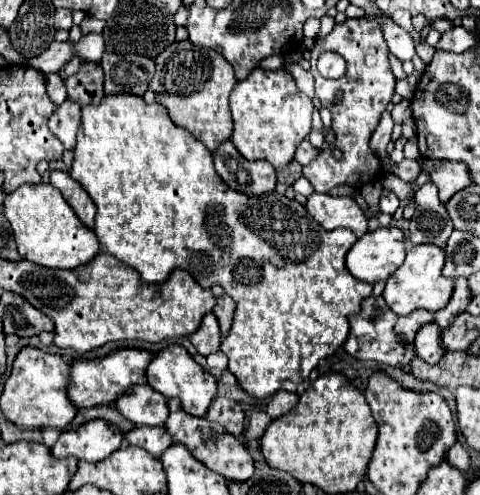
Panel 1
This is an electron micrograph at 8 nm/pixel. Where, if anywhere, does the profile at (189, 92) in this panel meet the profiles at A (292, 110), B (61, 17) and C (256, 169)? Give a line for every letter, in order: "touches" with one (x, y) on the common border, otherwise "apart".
A: touches (230, 111)
B: apart
C: touches (221, 144)

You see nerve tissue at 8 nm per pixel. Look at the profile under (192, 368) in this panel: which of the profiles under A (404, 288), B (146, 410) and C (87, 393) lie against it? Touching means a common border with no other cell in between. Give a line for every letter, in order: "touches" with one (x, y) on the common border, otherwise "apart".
A: apart
B: touches (157, 391)
C: touches (146, 369)

